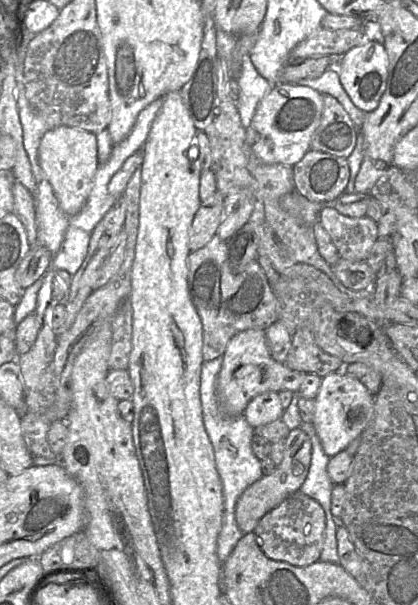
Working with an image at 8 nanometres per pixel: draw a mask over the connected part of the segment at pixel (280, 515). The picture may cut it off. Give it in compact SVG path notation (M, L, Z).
M297 491L266 513L253 532L264 554L272 559L293 566L305 567L319 560L326 528L325 512L309 496Z

